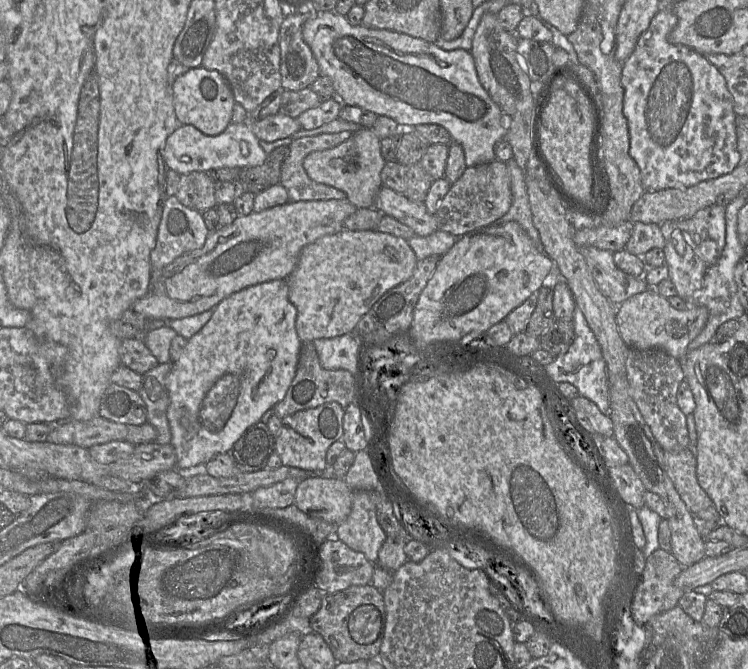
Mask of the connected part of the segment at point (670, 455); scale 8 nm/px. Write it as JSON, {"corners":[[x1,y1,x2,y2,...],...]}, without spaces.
{"corners":[[664,451,665,470,675,489,693,516,721,524,721,516,713,501,699,485,696,476,695,451]]}

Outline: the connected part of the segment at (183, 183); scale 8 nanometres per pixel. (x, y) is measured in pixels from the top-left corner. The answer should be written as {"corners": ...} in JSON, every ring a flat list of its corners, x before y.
{"corners":[[207,172,181,175,175,197,182,205,200,213,218,205,215,199,215,181]]}

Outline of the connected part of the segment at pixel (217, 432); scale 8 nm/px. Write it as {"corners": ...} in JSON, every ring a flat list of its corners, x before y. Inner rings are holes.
{"corners":[[286,279,249,286,223,299,210,320,187,341,167,376,170,404,167,419,171,431,170,444,176,453,178,471,205,465,218,454,227,453,242,434,259,422,263,414,286,395,295,376,301,340,296,332,297,310,289,300]]}

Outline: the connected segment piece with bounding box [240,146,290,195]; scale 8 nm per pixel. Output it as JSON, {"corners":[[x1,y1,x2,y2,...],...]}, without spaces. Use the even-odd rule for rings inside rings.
{"corners":[[280,146,268,154,262,165,242,169,240,181,246,190,256,195,279,184,281,167,289,152,290,146]]}

